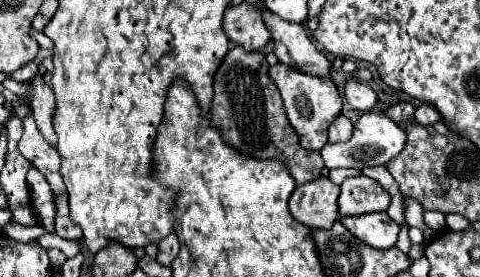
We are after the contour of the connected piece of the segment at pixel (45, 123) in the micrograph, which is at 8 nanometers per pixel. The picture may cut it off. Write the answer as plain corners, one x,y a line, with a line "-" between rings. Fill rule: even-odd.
35,74
29,82
29,106
33,110
33,118
37,122
37,126
41,128
41,134
45,136
45,140
49,140
49,144
57,144
57,136
53,132
53,110
55,110
55,96
51,86
45,84
41,74

